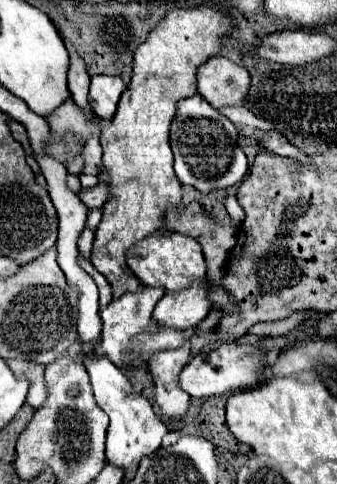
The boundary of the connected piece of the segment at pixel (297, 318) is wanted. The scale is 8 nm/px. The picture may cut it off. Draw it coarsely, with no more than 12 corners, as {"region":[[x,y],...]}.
{"region":[[291,314],[279,322],[255,324],[247,334],[281,336],[291,332],[303,314]]}

